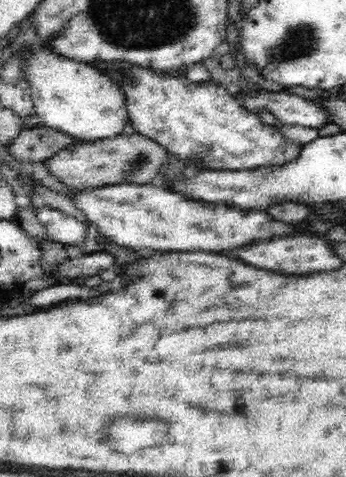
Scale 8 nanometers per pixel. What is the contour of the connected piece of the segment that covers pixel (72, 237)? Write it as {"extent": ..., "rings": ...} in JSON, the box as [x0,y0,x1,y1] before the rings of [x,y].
{"extent":[35,203,88,249],"rings":[[[39,203],[35,209],[36,217],[46,228],[49,240],[60,242],[69,249],[78,249],[87,237],[88,226],[83,221],[66,215],[63,211],[50,208],[50,205]]]}

